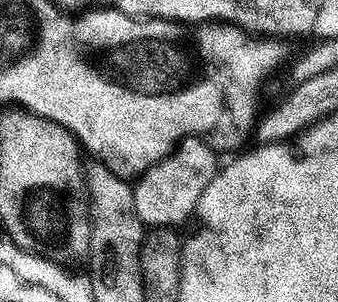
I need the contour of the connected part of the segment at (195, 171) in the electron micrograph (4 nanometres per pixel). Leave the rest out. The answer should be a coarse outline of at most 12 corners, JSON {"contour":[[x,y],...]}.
{"contour":[[188,136],[132,185],[149,228],[177,228],[219,171],[209,141]]}

